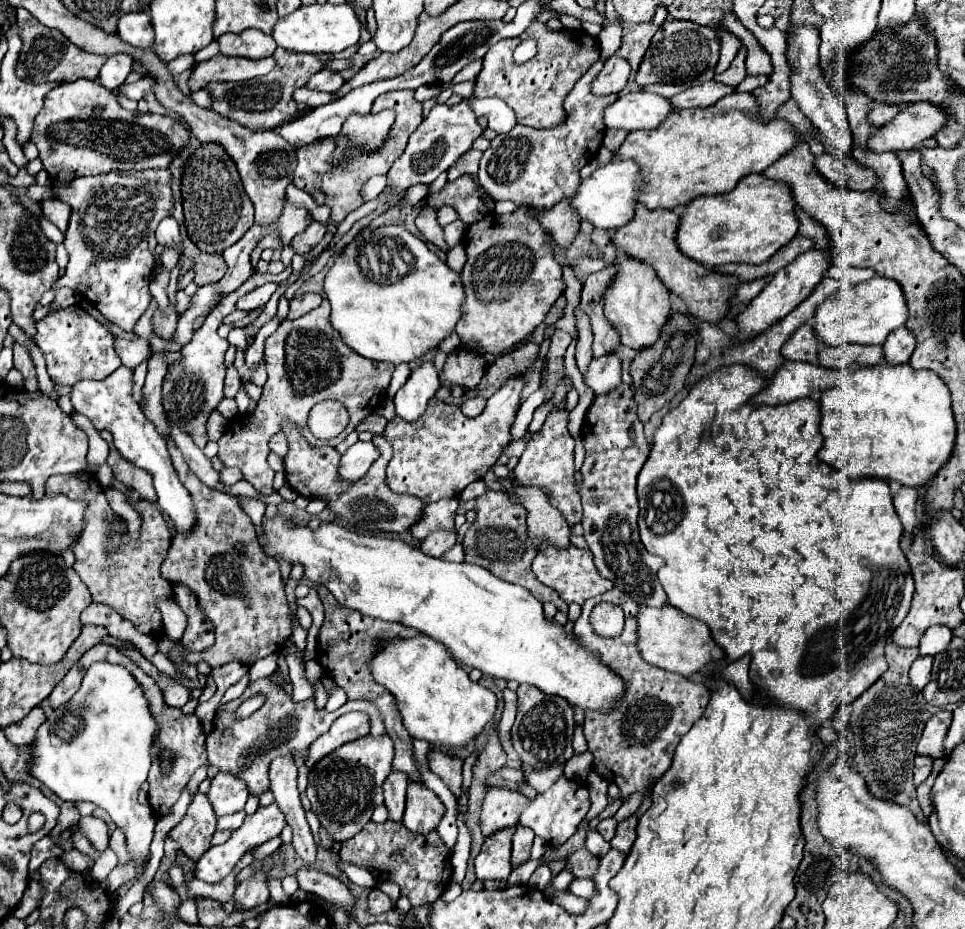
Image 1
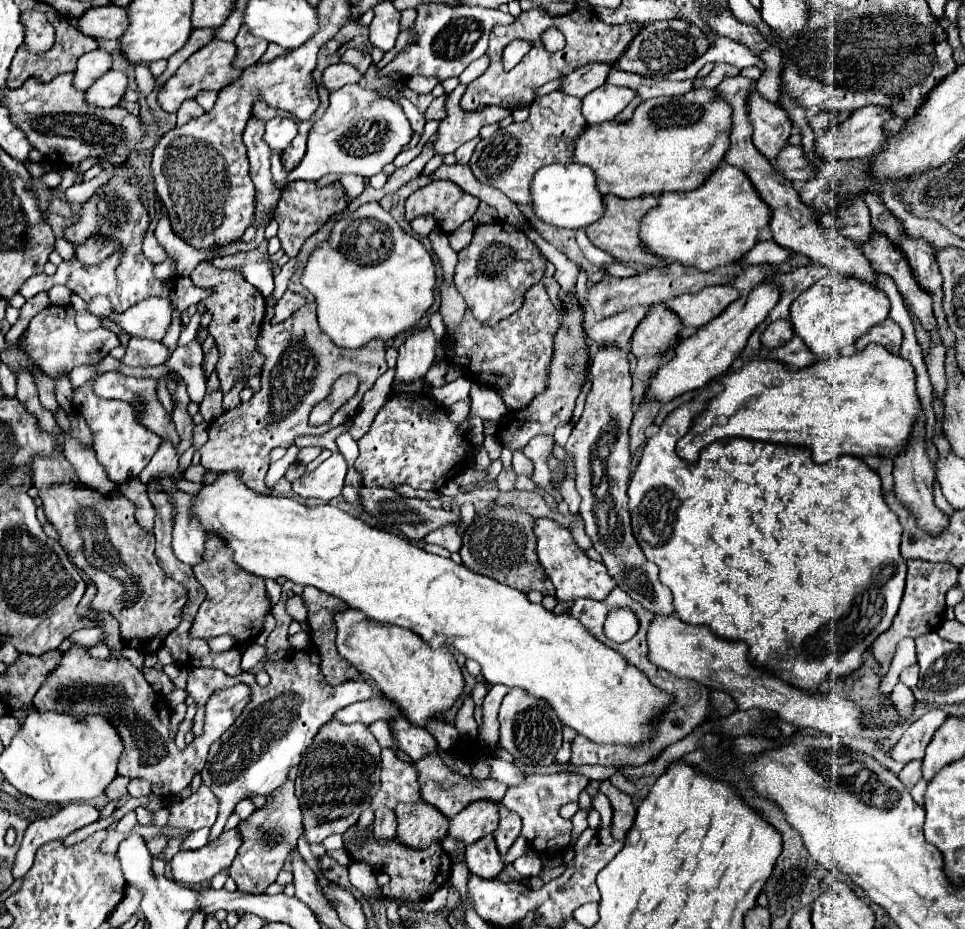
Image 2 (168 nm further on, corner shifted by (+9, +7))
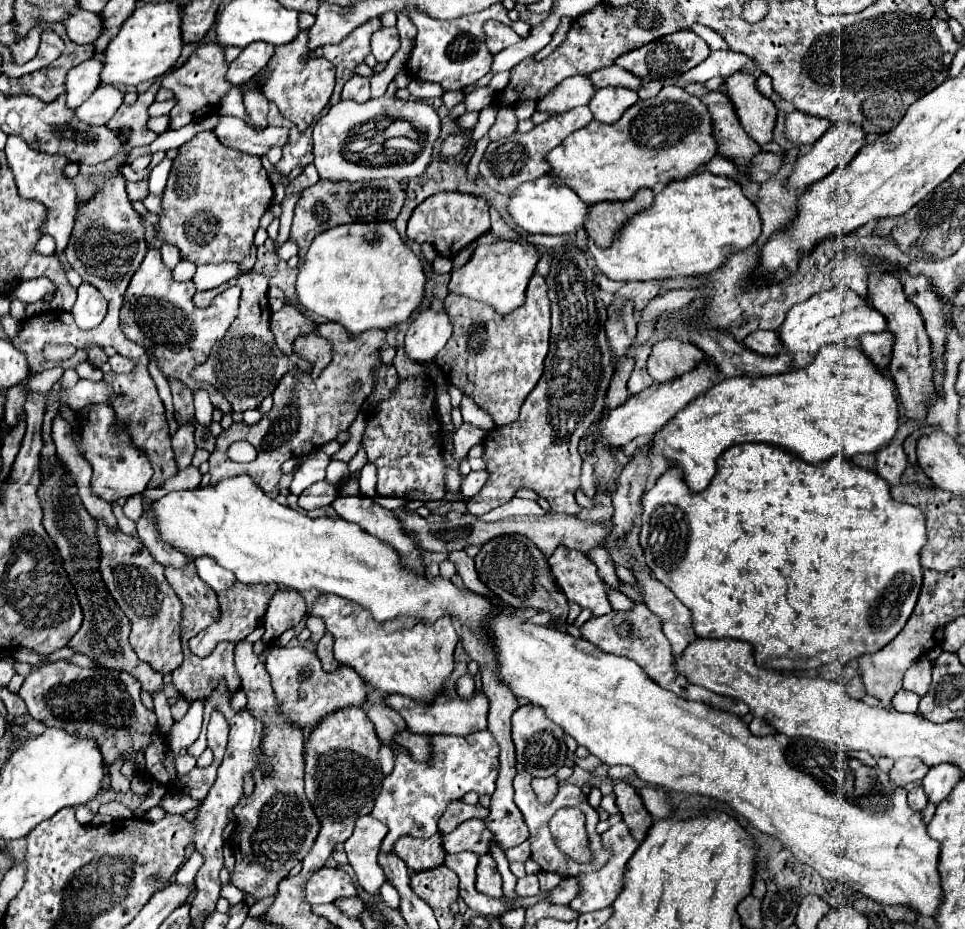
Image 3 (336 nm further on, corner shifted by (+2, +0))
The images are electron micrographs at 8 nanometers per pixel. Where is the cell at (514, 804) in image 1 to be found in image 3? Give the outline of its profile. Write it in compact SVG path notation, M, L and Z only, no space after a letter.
M469 819L467 823L461 823L453 833L443 835L441 847L445 853L473 851L477 855L485 855L489 851L491 839L491 831L487 831L481 819Z

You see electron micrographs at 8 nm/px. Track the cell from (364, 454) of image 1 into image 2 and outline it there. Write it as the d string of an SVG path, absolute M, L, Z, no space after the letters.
M336 452L306 478L294 480L292 490L302 498L332 500L342 494L346 472L348 472L348 460L340 452Z

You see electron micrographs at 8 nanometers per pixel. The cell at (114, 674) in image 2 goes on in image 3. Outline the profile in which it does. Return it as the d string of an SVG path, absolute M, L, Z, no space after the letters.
M57 661L31 671L31 677L21 685L21 699L25 701L29 715L47 727L59 727L69 735L81 739L93 739L103 749L103 759L111 765L119 753L127 755L127 761L135 761L139 777L163 785L167 791L187 793L197 801L203 801L217 779L217 767L223 759L227 745L227 723L215 711L207 727L208 748L215 755L215 761L207 769L195 767L191 773L179 777L175 771L175 757L169 753L167 739L159 733L155 713L149 711L141 699L141 683L121 671L107 671L103 667L83 669L67 661Z

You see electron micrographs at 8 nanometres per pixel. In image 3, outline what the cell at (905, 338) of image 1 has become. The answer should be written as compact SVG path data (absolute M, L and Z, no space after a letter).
M889 331L865 333L859 337L859 347L877 369L885 369L889 365L889 359L891 359L893 337L889 335Z

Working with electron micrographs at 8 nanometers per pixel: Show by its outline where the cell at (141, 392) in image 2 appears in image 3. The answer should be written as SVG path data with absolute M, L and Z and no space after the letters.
M81 379L75 387L61 393L61 401L73 411L81 411L83 407L93 403L107 403L107 385L103 381L93 383Z

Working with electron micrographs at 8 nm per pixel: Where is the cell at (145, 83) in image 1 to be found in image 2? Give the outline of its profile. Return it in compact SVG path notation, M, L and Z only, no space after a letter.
M110 70L110 72L106 72L106 76L102 76L98 82L94 82L86 90L86 100L88 100L88 104L100 106L100 108L118 106L126 92L126 86L128 86L126 74L118 72L118 70Z

